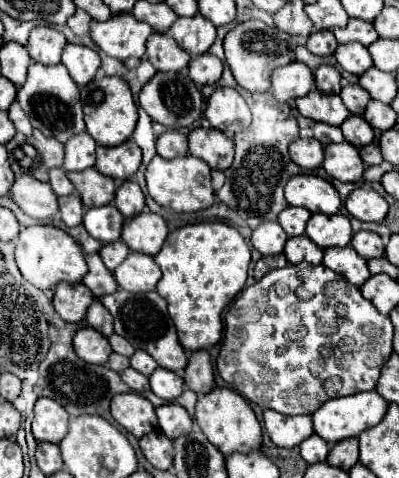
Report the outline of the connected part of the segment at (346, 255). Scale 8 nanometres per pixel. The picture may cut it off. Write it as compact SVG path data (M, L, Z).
M351 246L325 250L323 264L333 272L341 274L353 286L363 286L365 280L371 276L367 270L367 260L361 258Z

